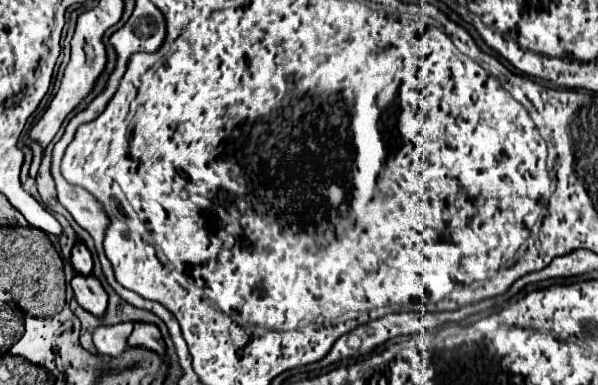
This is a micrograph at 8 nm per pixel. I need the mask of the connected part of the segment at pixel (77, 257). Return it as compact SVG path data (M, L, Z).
M77 240L73 244L71 250L71 264L79 274L89 274L93 270L93 260L91 260L91 252L87 250L87 246L83 244L83 240Z

